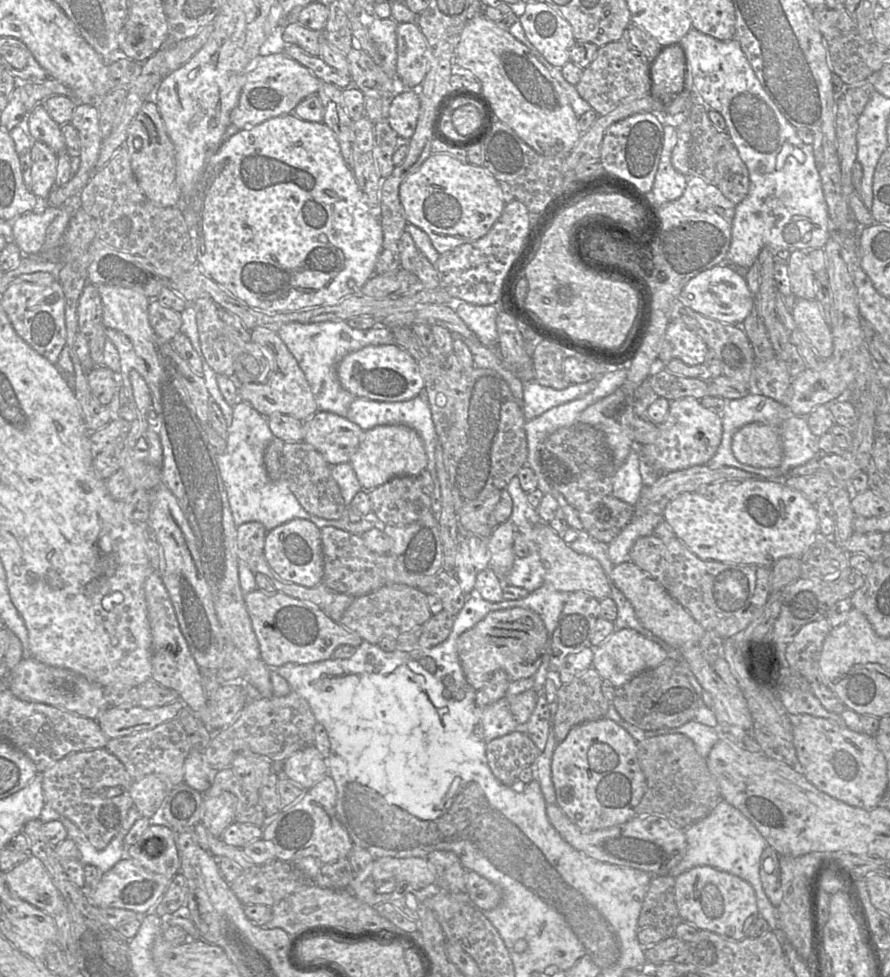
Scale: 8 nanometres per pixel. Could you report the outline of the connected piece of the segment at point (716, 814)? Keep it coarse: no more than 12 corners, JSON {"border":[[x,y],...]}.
{"border":[[721,799],[684,830],[678,875],[710,866],[747,881],[771,930],[778,911],[765,894],[756,827]]}

